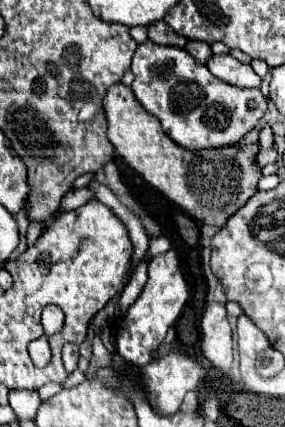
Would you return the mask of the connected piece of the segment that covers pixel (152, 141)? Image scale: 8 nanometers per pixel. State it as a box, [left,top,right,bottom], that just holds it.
[104,82,260,226]

